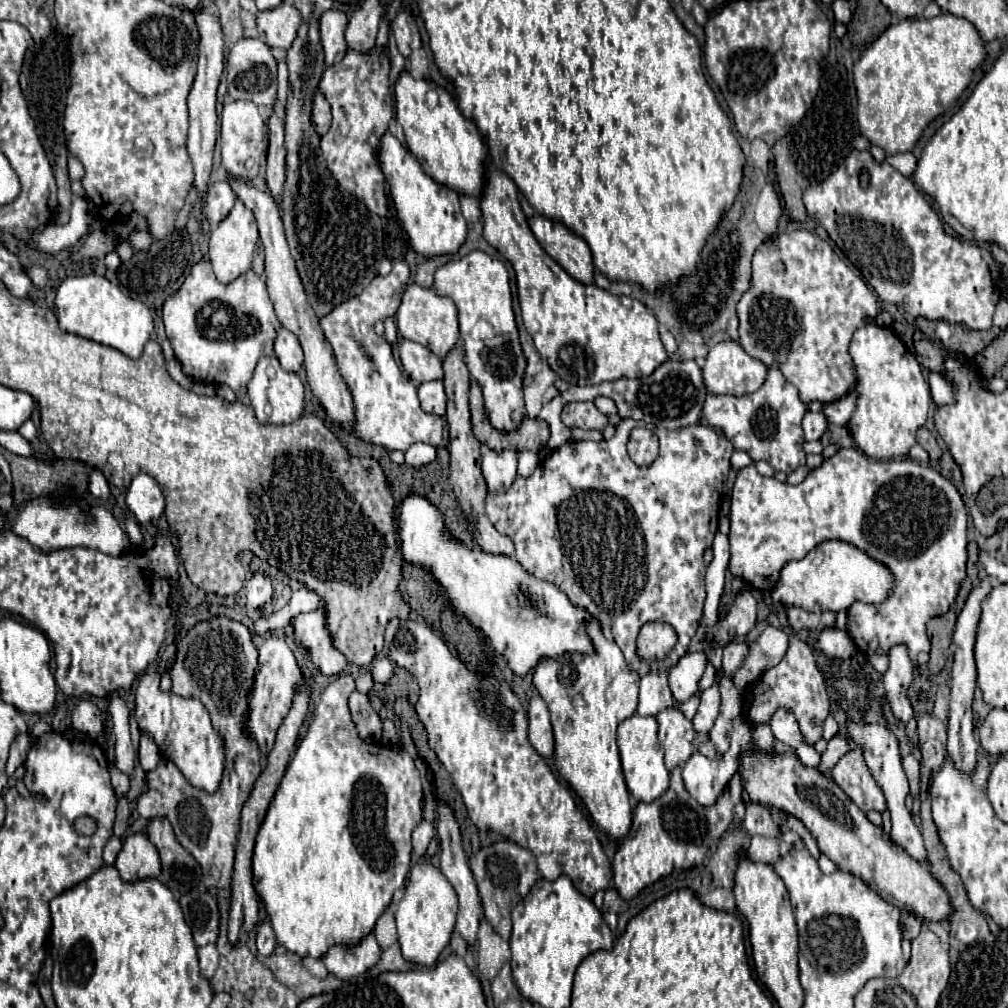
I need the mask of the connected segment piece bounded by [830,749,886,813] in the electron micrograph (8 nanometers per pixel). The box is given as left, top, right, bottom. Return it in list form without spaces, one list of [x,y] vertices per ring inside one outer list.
[[[860,749],[848,751],[832,769],[832,779],[842,787],[842,791],[864,811],[884,813],[886,799],[882,789],[874,783],[870,771],[864,765]]]

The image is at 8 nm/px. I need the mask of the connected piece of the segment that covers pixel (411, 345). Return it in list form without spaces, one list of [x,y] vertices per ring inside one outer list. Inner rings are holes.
[[[402,339],[398,343],[398,353],[400,353],[400,361],[402,361],[404,371],[410,375],[410,379],[416,385],[444,377],[442,361],[424,345]]]

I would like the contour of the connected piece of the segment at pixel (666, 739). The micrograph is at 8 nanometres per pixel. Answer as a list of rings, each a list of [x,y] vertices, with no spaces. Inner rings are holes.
[[[674,707],[660,711],[654,719],[658,721],[658,739],[664,747],[666,767],[672,771],[676,765],[684,765],[692,755],[692,739],[696,735],[694,725]]]

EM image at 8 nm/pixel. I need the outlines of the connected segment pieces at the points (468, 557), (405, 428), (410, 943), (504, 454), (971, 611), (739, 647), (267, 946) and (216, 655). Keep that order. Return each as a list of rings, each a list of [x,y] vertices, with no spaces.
[[[410,495],[404,499],[398,515],[398,535],[404,561],[430,569],[432,577],[444,587],[448,601],[482,631],[516,675],[526,675],[540,659],[558,659],[566,653],[594,653],[584,629],[584,623],[594,621],[590,611],[570,603],[568,595],[552,583],[526,573],[516,559],[460,545],[444,531],[440,511],[424,497]]]
[[[395,259],[390,275],[376,275],[360,295],[340,303],[320,319],[324,335],[330,341],[334,357],[338,361],[340,373],[354,395],[358,419],[356,427],[360,437],[364,441],[382,445],[388,453],[406,451],[418,441],[438,447],[444,429],[442,417],[422,411],[416,385],[398,369],[390,343],[374,333],[376,321],[396,315],[398,303],[402,301],[402,291],[406,289],[408,281],[410,265],[403,259]]]
[[[420,861],[410,869],[410,879],[406,885],[406,895],[396,909],[396,929],[398,943],[406,961],[416,965],[434,965],[442,949],[450,943],[454,923],[458,913],[458,897],[446,877],[432,863]]]
[[[486,449],[482,455],[482,473],[488,483],[488,491],[506,491],[516,479],[518,451],[514,449]]]
[[[988,579],[980,581],[978,587],[972,589],[962,613],[958,615],[956,633],[954,633],[954,667],[952,667],[952,695],[950,695],[950,719],[948,719],[948,757],[954,761],[958,769],[972,771],[976,765],[978,755],[978,743],[974,739],[974,723],[972,723],[972,701],[974,701],[974,689],[978,679],[978,669],[974,667],[974,635],[978,631],[980,623],[980,603],[990,593],[992,583]]]
[[[730,643],[724,647],[724,659],[722,659],[722,669],[726,677],[732,677],[732,673],[742,665],[744,657],[748,653],[746,643]]]
[[[262,921],[260,929],[258,929],[258,935],[256,935],[256,947],[258,947],[258,953],[268,957],[274,953],[274,947],[276,947],[276,939],[274,939],[274,931],[270,927],[270,921]]]
[[[216,617],[188,631],[188,635],[178,643],[176,663],[170,669],[172,691],[182,697],[200,697],[210,711],[214,727],[224,737],[228,779],[214,795],[210,795],[192,787],[174,763],[162,759],[162,763],[146,775],[148,791],[138,799],[140,817],[168,817],[180,845],[200,863],[204,885],[208,889],[216,887],[218,891],[230,887],[234,849],[240,833],[240,811],[264,767],[258,745],[242,731],[242,719],[248,711],[246,695],[254,681],[256,663],[258,653],[252,645],[252,635],[242,623]]]

